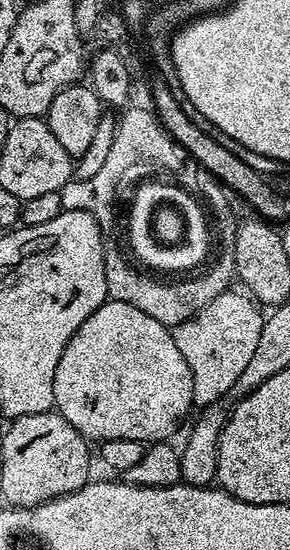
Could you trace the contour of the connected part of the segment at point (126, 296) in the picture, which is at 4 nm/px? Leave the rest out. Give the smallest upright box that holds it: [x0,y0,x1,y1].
[105,246,234,330]

